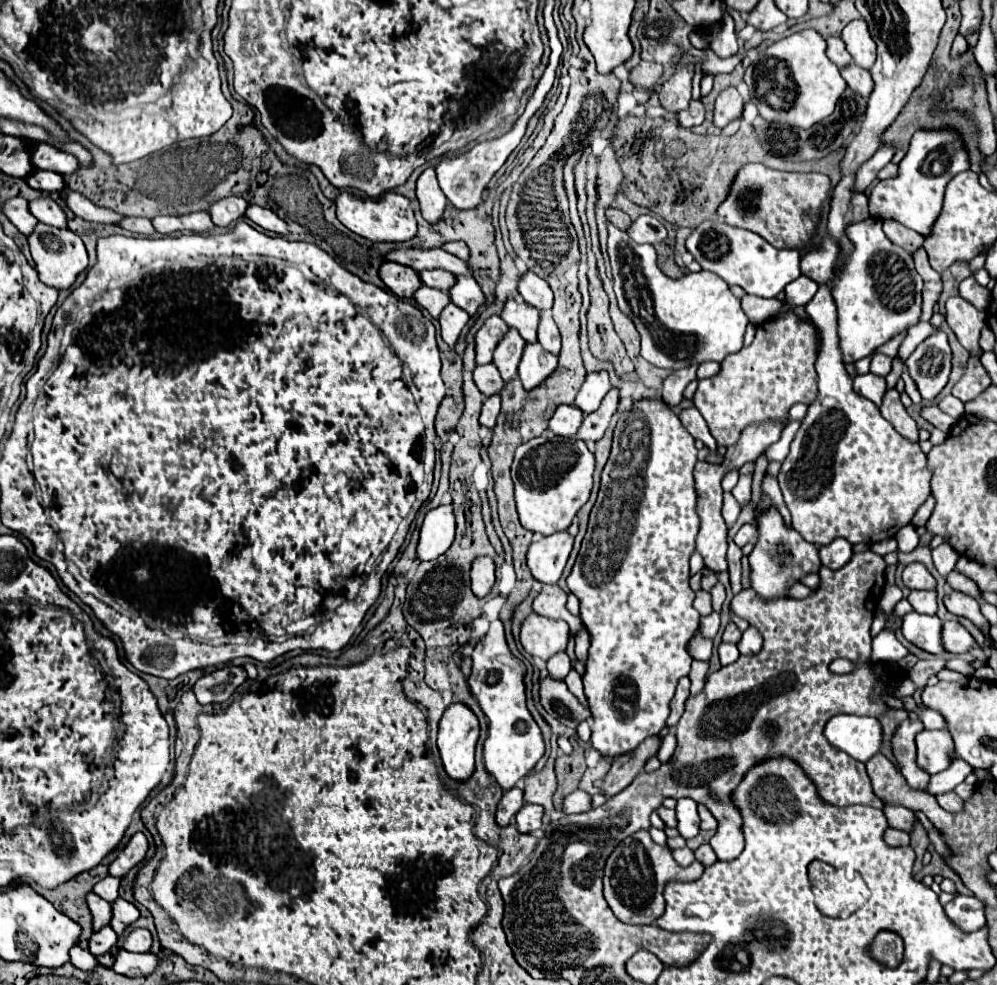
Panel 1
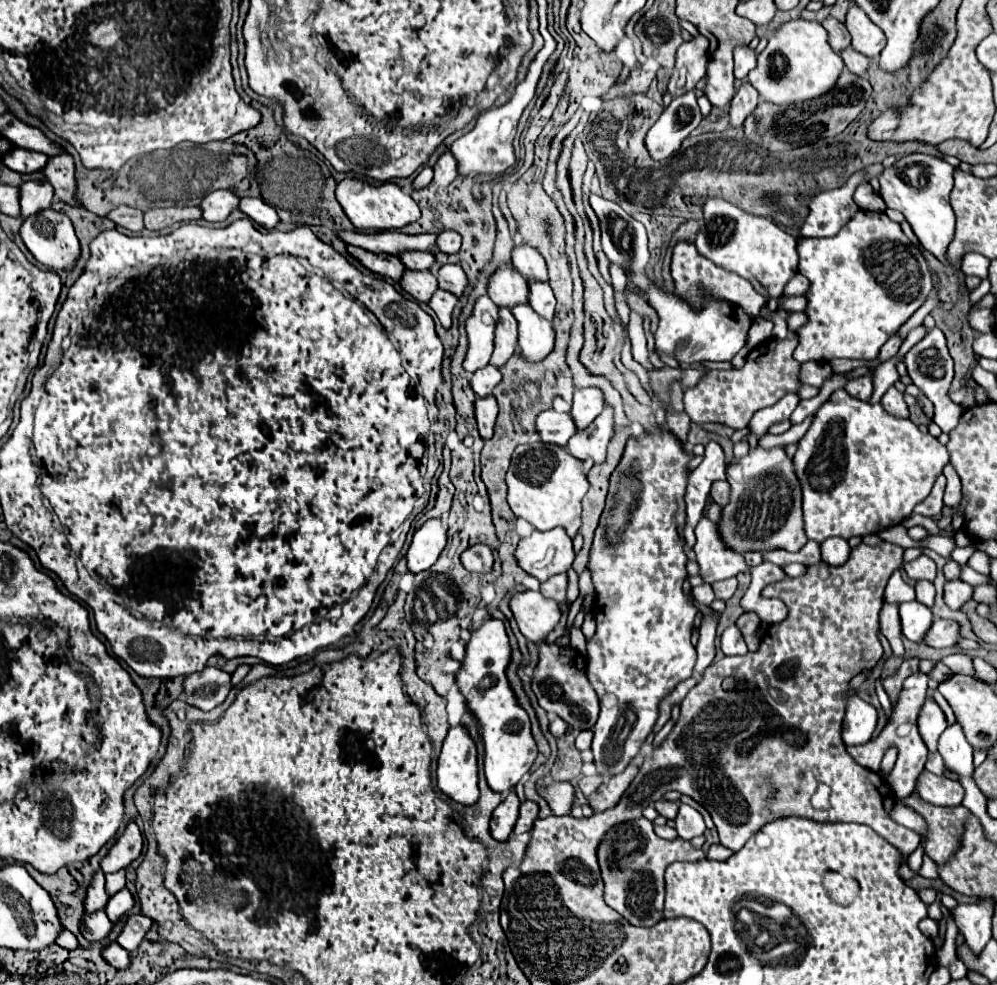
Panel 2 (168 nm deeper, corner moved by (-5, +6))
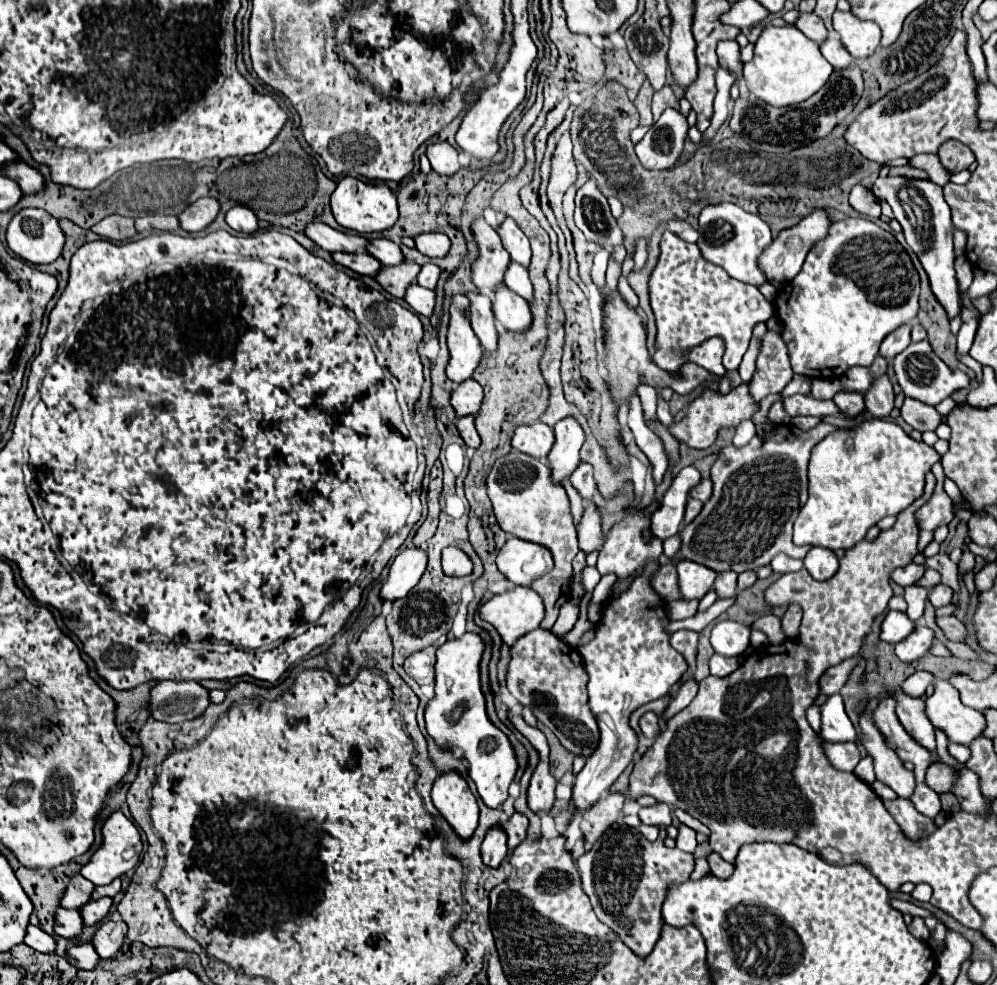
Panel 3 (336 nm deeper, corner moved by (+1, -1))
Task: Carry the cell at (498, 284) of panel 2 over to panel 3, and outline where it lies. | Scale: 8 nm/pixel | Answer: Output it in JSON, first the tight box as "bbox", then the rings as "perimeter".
{"bbox":[471,218,509,292],"perimeter":[[[485,218],[473,220],[471,232],[479,248],[477,260],[471,264],[473,284],[481,292],[491,292],[495,290],[497,284],[503,282],[503,276],[509,264],[509,254],[505,252],[497,232],[485,222]]]}

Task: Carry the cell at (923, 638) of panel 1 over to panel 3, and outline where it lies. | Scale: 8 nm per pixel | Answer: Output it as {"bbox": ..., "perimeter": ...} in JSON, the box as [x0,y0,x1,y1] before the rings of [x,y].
{"bbox":[879,610,913,644],"perimeter":[[[887,610],[885,618],[881,622],[879,638],[883,642],[897,644],[899,640],[905,640],[905,636],[909,636],[911,630],[913,630],[913,622],[907,618],[907,614],[897,612],[897,610]]]}

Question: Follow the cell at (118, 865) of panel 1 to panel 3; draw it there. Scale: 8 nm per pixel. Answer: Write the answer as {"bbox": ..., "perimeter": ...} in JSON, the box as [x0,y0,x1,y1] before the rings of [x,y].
{"bbox":[81,812,143,886],"perimeter":[[[113,812],[101,826],[101,846],[95,850],[95,854],[91,856],[91,860],[85,864],[85,868],[81,868],[81,876],[87,878],[89,882],[93,882],[95,886],[103,886],[113,882],[115,878],[119,878],[121,874],[125,874],[127,870],[135,868],[135,864],[139,862],[143,844],[141,844],[141,836],[137,826],[123,814],[123,812]]]}

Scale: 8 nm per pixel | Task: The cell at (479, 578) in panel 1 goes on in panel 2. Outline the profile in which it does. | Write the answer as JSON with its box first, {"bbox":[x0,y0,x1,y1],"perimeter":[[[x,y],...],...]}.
{"bbox":[461,545,493,573],"perimeter":[[[473,545],[463,551],[461,563],[471,573],[489,573],[493,569],[493,553],[487,545]]]}

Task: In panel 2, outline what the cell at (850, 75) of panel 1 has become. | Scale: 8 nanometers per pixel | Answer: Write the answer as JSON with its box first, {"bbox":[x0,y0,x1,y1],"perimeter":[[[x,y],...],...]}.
{"bbox":[841,47,869,77],"perimeter":[[[847,47],[847,49],[841,53],[841,57],[843,57],[843,61],[845,61],[845,67],[847,67],[851,73],[855,73],[855,75],[859,75],[859,77],[863,77],[863,75],[867,73],[869,59],[867,59],[865,55],[857,53],[853,47]]]}

